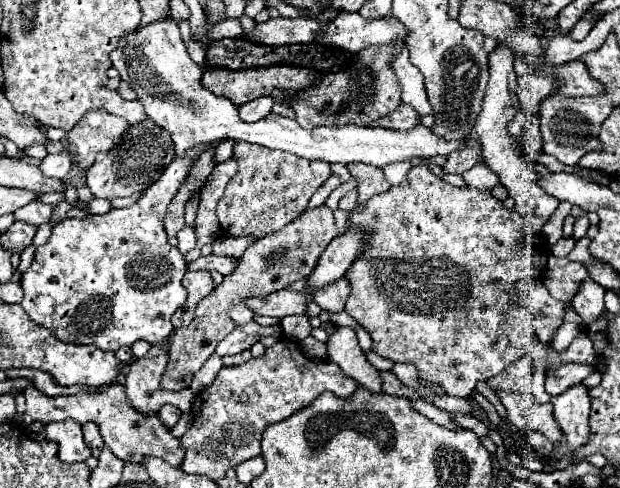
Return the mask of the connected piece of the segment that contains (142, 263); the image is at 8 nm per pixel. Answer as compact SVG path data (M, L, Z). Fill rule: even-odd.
M195 147L183 159L171 161L159 181L149 185L141 199L125 209L111 209L105 215L89 215L87 219L65 219L57 223L45 245L37 247L29 271L21 277L25 297L21 307L41 327L55 331L57 339L75 345L95 345L101 351L117 351L131 347L137 339L149 341L151 345L167 339L173 331L171 315L185 303L185 287L181 285L187 273L187 261L177 247L171 247L163 227L167 205L187 179L193 161L207 147ZM101 297L111 305L101 305Z

